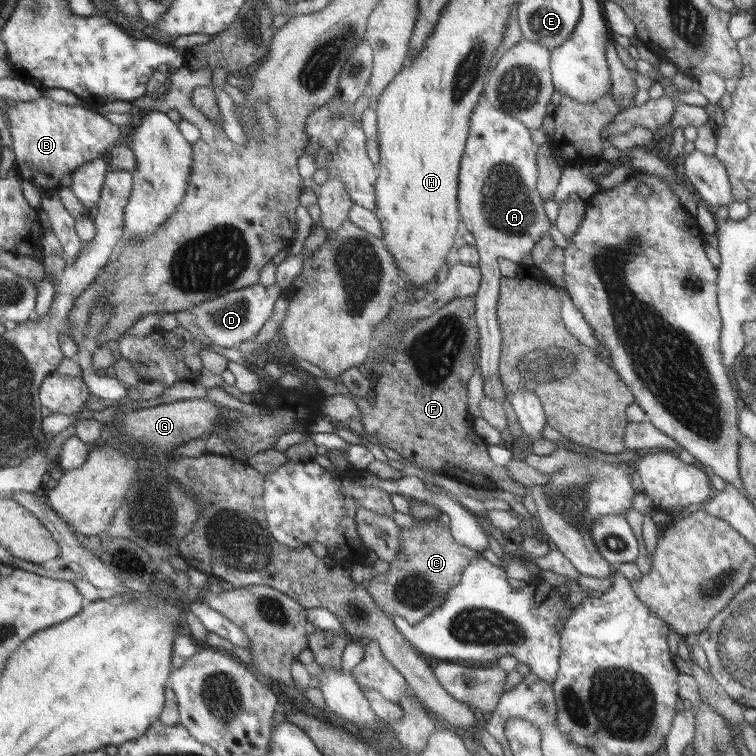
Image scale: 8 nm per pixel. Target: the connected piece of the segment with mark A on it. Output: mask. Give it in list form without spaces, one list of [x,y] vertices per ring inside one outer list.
[[[480,101],[470,117],[465,154],[460,162],[458,208],[468,225],[478,248],[478,268],[482,272],[480,289],[474,296],[477,304],[481,351],[478,366],[482,378],[496,379],[499,374],[502,332],[497,322],[497,301],[500,299],[501,270],[498,259],[520,261],[532,253],[534,244],[552,226],[544,212],[542,196],[538,196],[539,164],[536,164],[536,144],[530,130],[517,117]]]

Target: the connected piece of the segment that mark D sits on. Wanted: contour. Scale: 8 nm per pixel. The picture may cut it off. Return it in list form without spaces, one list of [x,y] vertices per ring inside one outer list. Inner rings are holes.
[[[277,283],[266,288],[262,285],[253,285],[250,288],[231,291],[226,295],[199,302],[180,312],[192,314],[192,324],[196,326],[196,330],[200,330],[214,344],[226,348],[238,348],[241,343],[254,340],[266,321],[271,318],[274,302],[282,296],[280,289]]]

